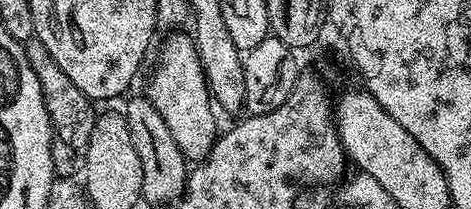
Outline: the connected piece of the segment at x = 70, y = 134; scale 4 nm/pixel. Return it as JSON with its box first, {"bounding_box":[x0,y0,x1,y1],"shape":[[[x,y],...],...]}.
{"bounding_box":[24,37,96,178],"shape":[[[38,37],[29,38],[24,43],[28,64],[32,64],[32,72],[36,72],[36,80],[40,80],[40,92],[44,96],[44,108],[48,108],[48,120],[52,132],[52,168],[58,178],[74,178],[86,169],[88,160],[88,144],[92,140],[92,128],[96,117],[95,103],[64,73],[64,68],[52,60],[52,52],[44,48]]]}

